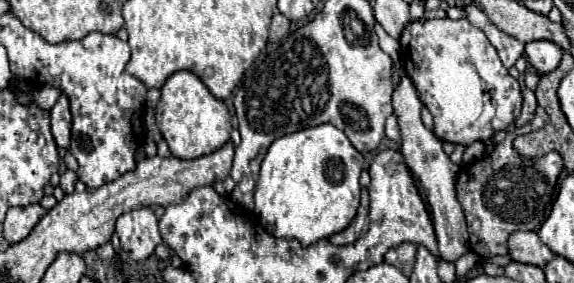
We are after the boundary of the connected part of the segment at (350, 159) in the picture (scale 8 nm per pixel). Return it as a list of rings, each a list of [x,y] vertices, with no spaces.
[[[330,123],[284,135],[268,147],[268,153],[262,161],[260,177],[254,193],[254,203],[256,203],[254,215],[260,221],[260,225],[274,237],[298,239],[304,247],[320,239],[326,239],[334,233],[340,233],[350,225],[360,205],[358,179],[362,167],[364,167],[364,157],[354,149],[350,139]]]

